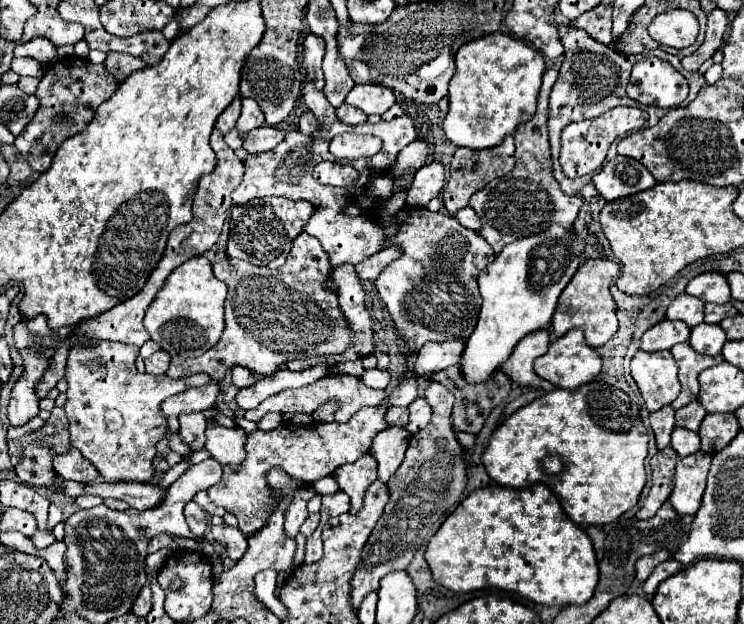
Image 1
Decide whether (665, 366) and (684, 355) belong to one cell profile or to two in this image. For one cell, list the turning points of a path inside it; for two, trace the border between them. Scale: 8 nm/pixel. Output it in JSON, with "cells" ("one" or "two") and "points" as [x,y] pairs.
{"cells":"two","points":[[670,350],[678,367],[678,376],[681,384],[681,392],[680,394],[678,394],[678,397],[674,400],[674,402],[671,403],[671,405]]}

